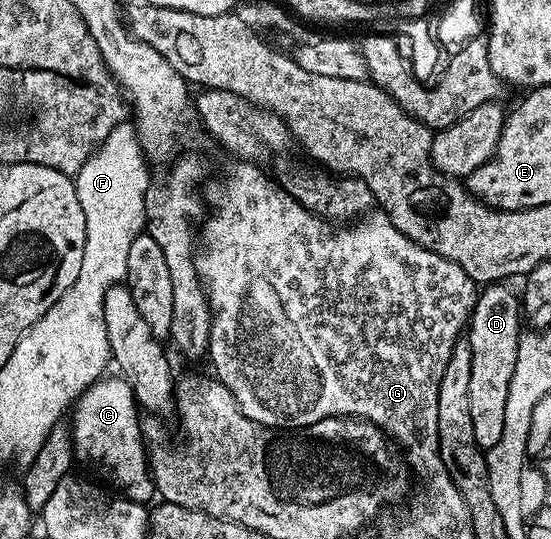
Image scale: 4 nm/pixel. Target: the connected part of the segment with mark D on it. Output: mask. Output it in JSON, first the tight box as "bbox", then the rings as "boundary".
{"bbox":[468,283,524,451],"boundary":[[[506,283],[487,284],[479,292],[468,322],[468,340],[472,351],[468,408],[472,410],[472,432],[476,434],[476,443],[483,451],[496,447],[500,434],[504,432],[504,406],[508,404],[508,387],[512,387],[512,371],[516,371],[518,341],[524,332],[519,294],[515,290],[513,293],[508,286]]]}

